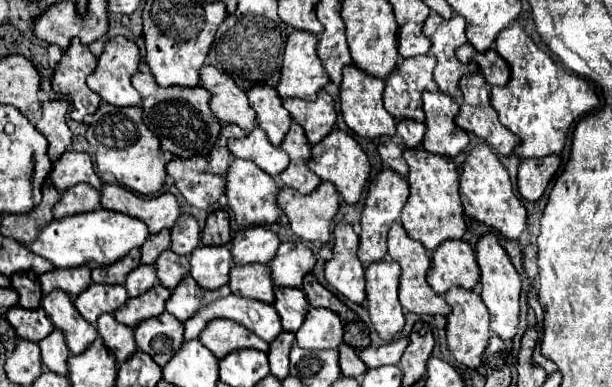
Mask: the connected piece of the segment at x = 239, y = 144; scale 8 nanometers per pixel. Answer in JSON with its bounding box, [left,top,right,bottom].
[228,126,290,176]

